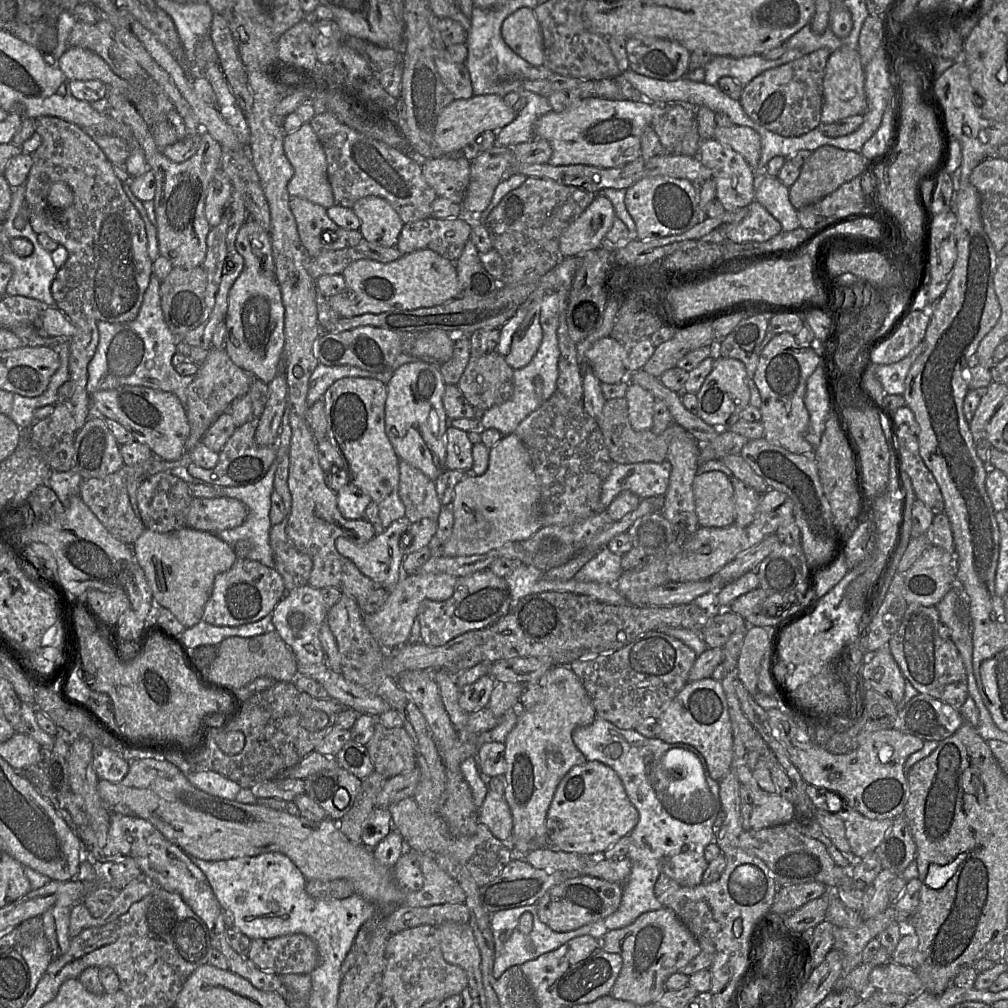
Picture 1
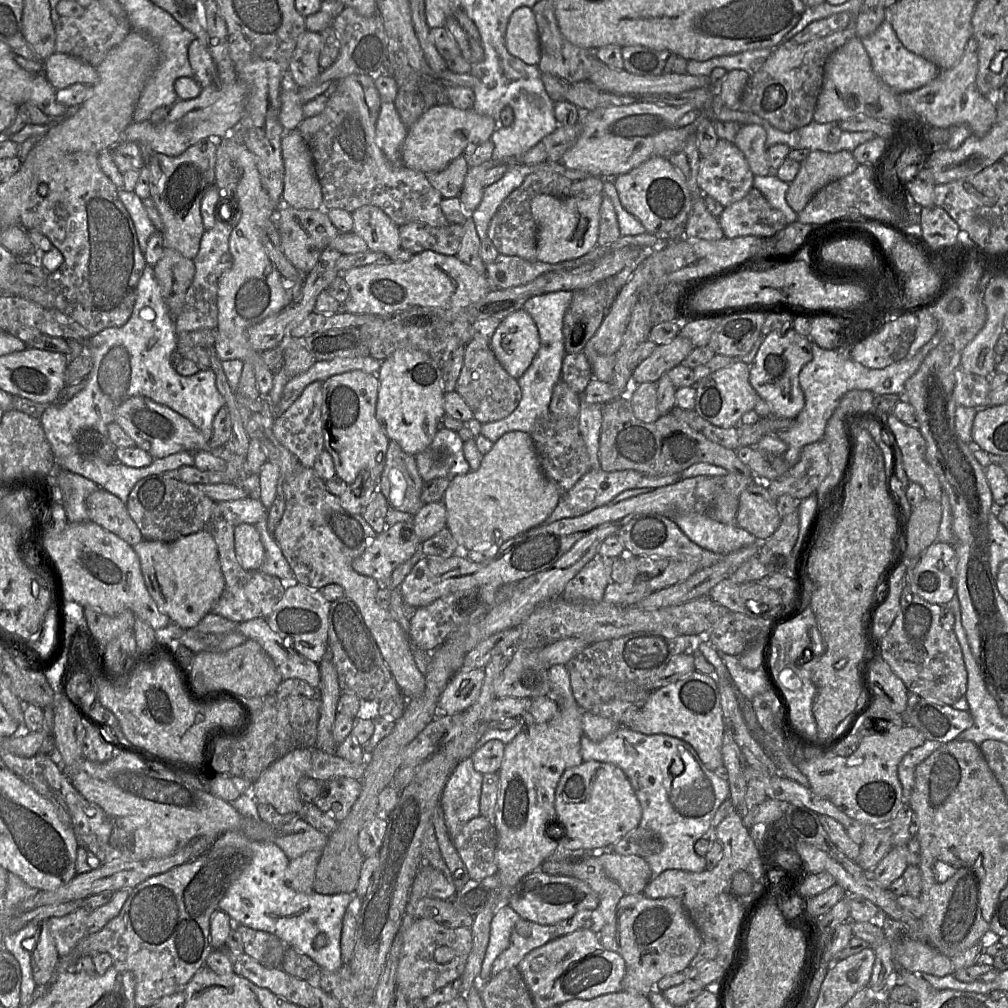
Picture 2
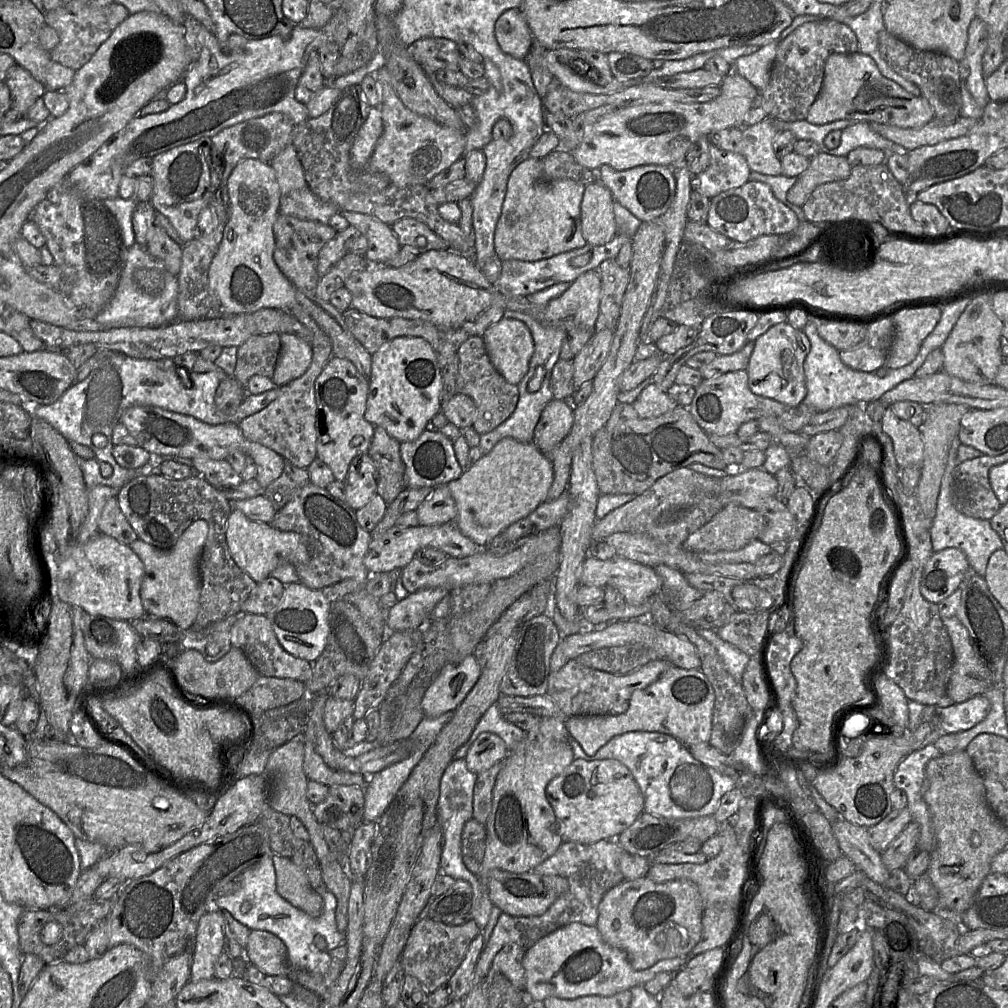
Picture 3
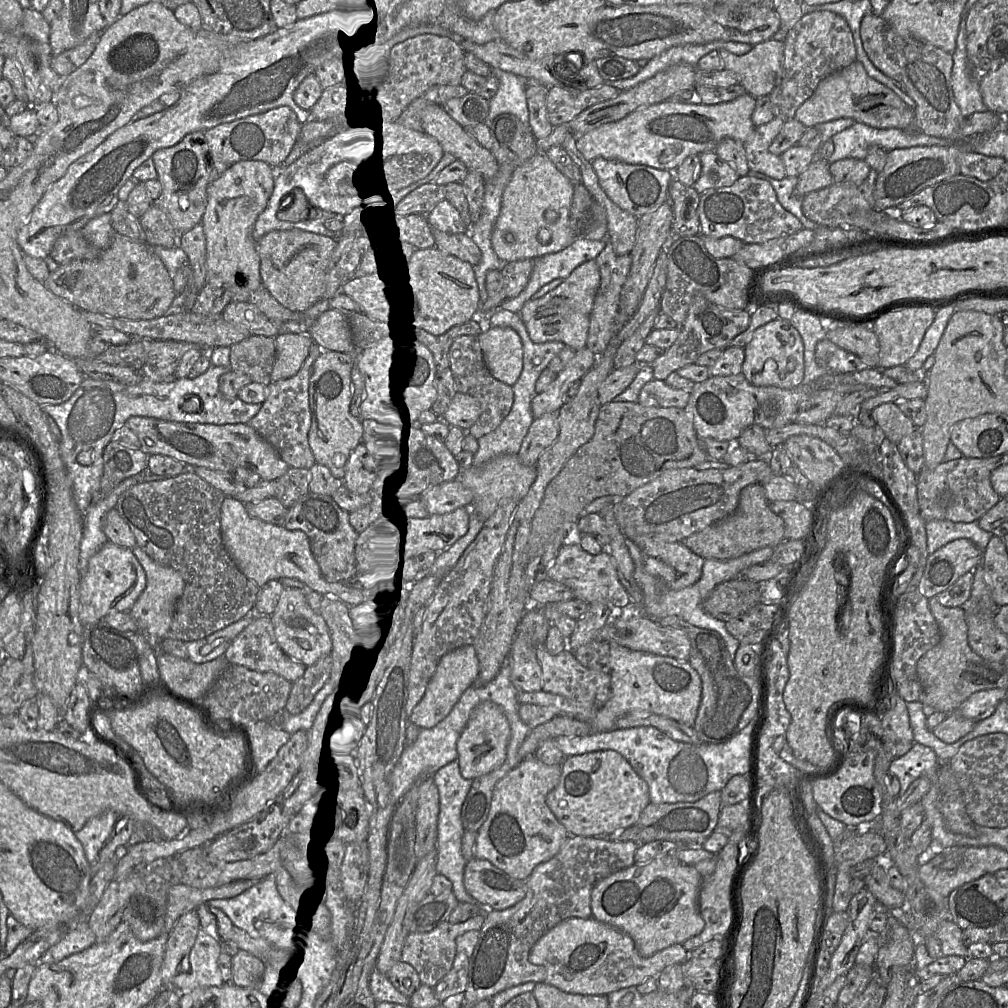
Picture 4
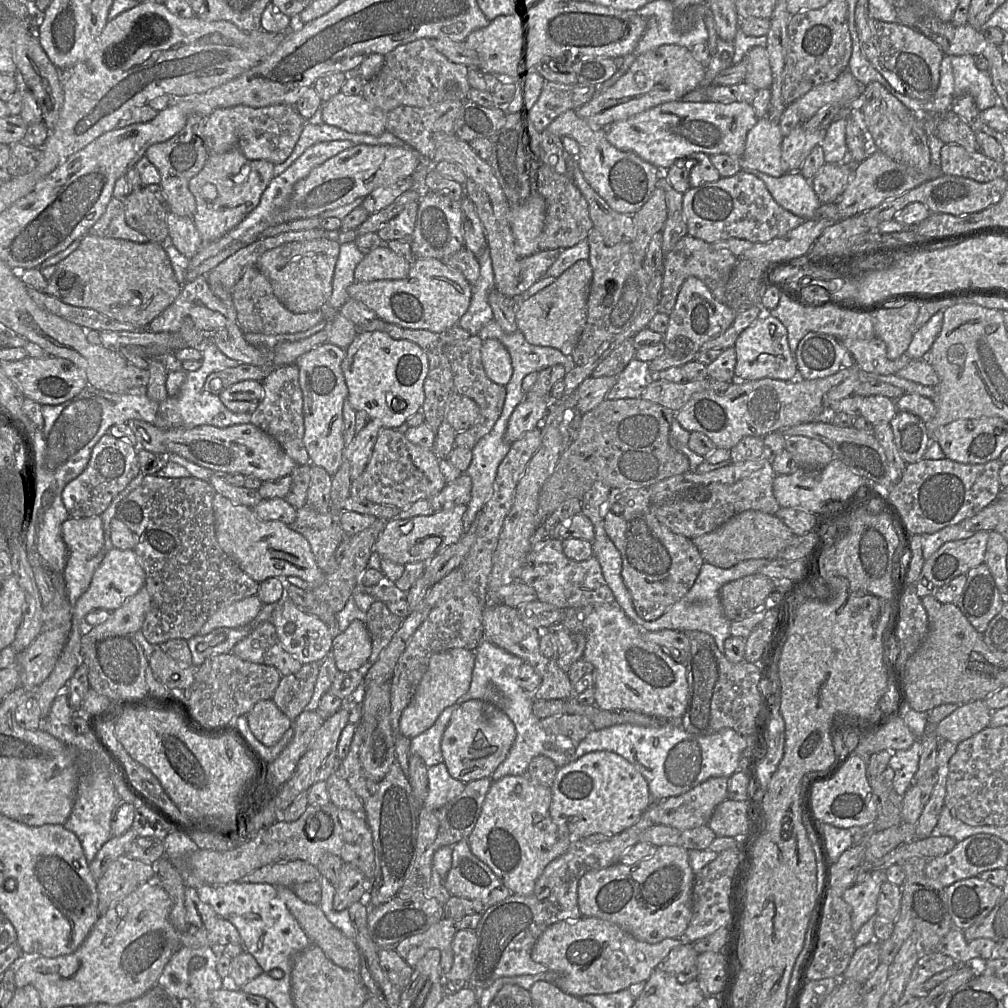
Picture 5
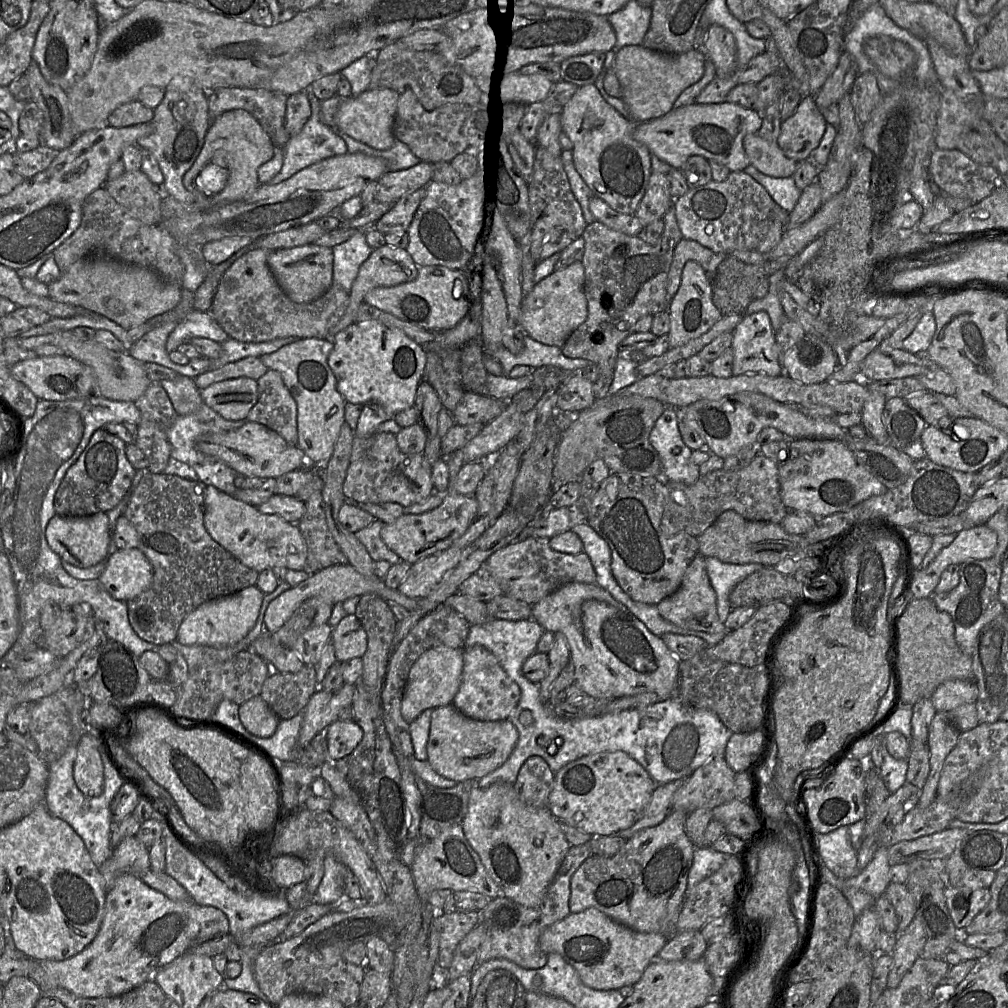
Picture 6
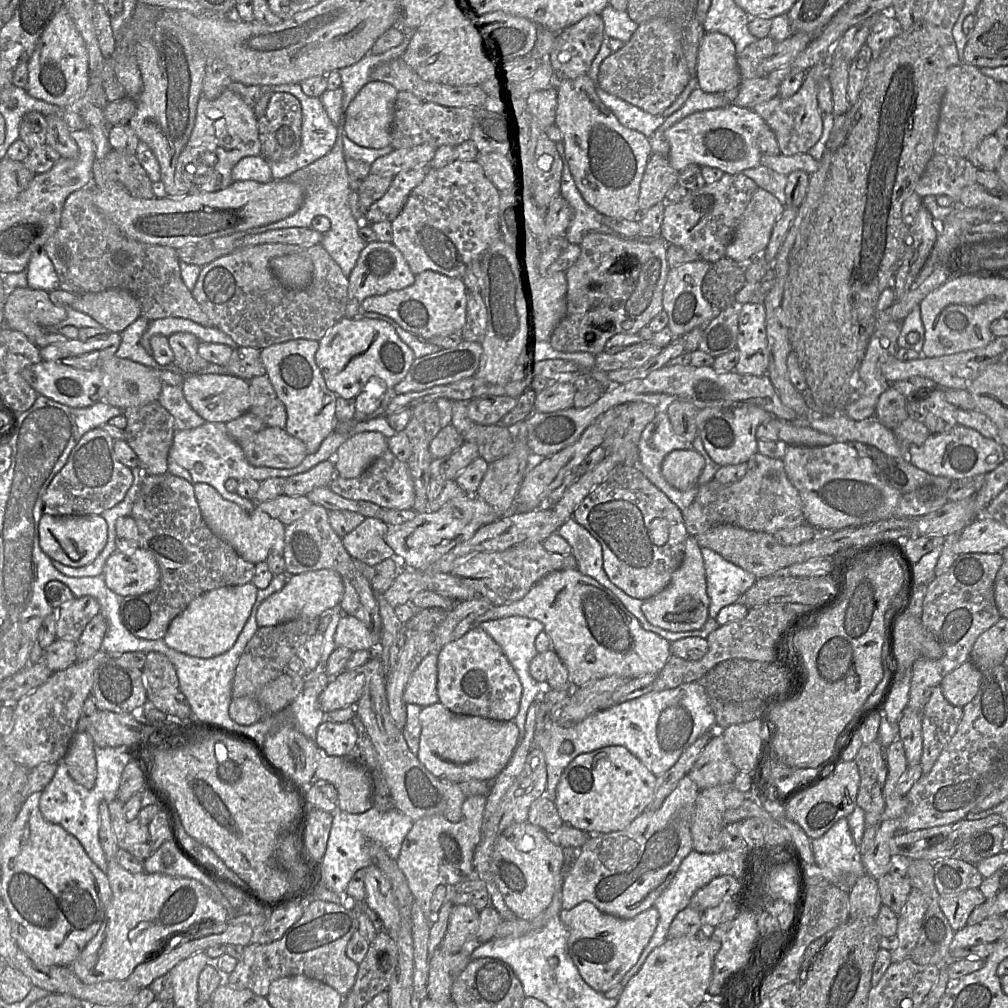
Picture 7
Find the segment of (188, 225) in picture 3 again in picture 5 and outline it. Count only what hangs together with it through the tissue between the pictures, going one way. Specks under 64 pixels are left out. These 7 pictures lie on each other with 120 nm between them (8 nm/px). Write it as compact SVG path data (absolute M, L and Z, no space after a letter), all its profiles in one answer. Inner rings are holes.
M192 114L181 131L165 142L151 145L145 153L145 157L160 174L160 186L166 198L167 209L178 216L192 218L196 211L196 200L189 190L189 182L201 171L209 156L204 127L205 117Z

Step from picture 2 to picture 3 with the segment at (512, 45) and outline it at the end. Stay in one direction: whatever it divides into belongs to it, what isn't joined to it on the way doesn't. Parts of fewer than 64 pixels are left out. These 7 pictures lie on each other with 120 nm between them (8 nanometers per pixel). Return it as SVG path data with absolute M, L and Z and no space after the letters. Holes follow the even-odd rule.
M518 8L504 11L495 23L496 41L505 54L524 60L530 52L533 37Z

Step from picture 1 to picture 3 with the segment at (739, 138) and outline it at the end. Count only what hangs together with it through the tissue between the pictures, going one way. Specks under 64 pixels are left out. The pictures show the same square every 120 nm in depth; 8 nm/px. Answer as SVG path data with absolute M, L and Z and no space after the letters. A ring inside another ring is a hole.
M767 118L753 126L744 126L742 128L741 155L746 159L750 171L763 175L779 176L782 175L781 162L772 149L772 142L778 131L771 123L772 119L775 118Z

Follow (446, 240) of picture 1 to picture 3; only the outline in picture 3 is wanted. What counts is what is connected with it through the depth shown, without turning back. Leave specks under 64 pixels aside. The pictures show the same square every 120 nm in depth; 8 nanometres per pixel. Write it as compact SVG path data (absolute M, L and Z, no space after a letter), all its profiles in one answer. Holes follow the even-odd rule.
M403 218L391 225L401 247L413 249L419 255L429 250L447 250L448 244L419 220Z

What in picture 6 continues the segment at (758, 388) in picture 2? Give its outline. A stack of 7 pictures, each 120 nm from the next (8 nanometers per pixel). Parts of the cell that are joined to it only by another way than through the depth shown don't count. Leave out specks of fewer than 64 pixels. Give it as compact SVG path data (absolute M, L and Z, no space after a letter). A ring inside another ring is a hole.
M765 311L744 314L742 320L733 331L731 346L734 354L732 374L764 374L777 377L784 374L779 362L780 348L776 342L775 330L772 327L770 316Z

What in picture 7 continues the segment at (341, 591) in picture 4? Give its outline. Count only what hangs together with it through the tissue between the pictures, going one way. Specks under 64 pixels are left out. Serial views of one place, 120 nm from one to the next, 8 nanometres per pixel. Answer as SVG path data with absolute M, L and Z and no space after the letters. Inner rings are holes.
M195 483L194 494L201 517L209 530L229 544L236 553L253 564L265 562L270 554L281 554L284 549L285 525L259 510L243 510L237 504L225 500L218 491L206 483Z

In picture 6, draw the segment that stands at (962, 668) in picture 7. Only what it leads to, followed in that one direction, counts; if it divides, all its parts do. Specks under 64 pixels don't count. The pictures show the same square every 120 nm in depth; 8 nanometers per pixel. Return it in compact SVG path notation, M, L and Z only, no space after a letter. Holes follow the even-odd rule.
M952 679L941 683L931 700L936 711L948 712L963 704L975 703L977 698L978 686L975 681Z

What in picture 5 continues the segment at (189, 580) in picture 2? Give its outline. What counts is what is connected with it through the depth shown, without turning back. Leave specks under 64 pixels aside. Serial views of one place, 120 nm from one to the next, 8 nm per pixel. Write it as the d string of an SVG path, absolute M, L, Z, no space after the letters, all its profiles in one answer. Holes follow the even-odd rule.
M141 588L135 595L126 600L123 605L121 605L116 610L110 612L107 620L97 626L92 627L81 637L81 655L84 661L84 655L87 653L88 649L95 643L98 639L102 637L112 636L112 635L133 635L134 633L140 631L142 624L145 619L146 613L151 607L151 597L145 588Z

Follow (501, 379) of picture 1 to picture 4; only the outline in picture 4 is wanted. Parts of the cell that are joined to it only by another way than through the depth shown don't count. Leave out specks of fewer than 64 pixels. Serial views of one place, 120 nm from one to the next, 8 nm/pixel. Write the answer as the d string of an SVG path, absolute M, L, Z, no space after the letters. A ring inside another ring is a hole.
M461 336L455 339L449 349L449 363L456 392L476 398L480 405L480 416L467 433L479 439L493 432L511 410L514 401L512 386L491 375L485 364L478 336Z

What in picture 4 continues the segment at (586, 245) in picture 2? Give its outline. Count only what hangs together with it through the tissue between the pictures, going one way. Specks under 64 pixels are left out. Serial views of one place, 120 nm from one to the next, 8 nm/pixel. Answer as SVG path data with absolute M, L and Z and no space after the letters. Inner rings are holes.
M537 153L516 167L503 191L500 213L491 236L492 248L498 259L503 264L537 259L570 246L577 238L569 223L573 192L574 184L544 154Z

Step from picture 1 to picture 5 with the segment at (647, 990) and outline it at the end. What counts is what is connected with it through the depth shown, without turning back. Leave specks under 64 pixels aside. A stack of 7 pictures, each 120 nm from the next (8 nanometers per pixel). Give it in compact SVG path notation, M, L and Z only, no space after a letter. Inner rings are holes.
M660 846L655 853L635 864L614 864L584 874L578 884L578 906L583 917L611 922L634 938L655 944L666 938L678 938L692 918L694 872L689 864L688 850L679 846Z

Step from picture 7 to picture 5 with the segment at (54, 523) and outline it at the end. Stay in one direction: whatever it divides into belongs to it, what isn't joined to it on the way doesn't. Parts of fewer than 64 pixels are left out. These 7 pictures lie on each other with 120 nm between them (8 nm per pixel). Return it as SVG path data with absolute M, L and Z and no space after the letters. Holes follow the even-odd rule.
M100 516L68 518L62 523L61 534L69 553L79 552L89 558L97 555L104 543Z

